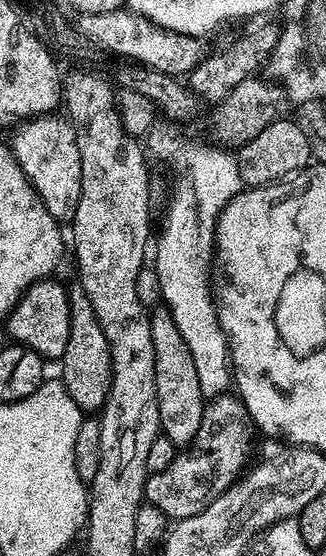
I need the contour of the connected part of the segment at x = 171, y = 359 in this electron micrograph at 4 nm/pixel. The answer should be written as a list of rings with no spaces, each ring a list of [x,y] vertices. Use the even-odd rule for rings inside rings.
[[[160,305],[150,312],[153,333],[153,357],[155,358],[155,384],[157,385],[157,413],[159,430],[177,449],[189,447],[197,429],[201,429],[201,417],[205,406],[205,396],[201,384],[197,382],[197,368],[193,366],[193,353],[181,337],[181,329],[173,321],[166,306]]]

